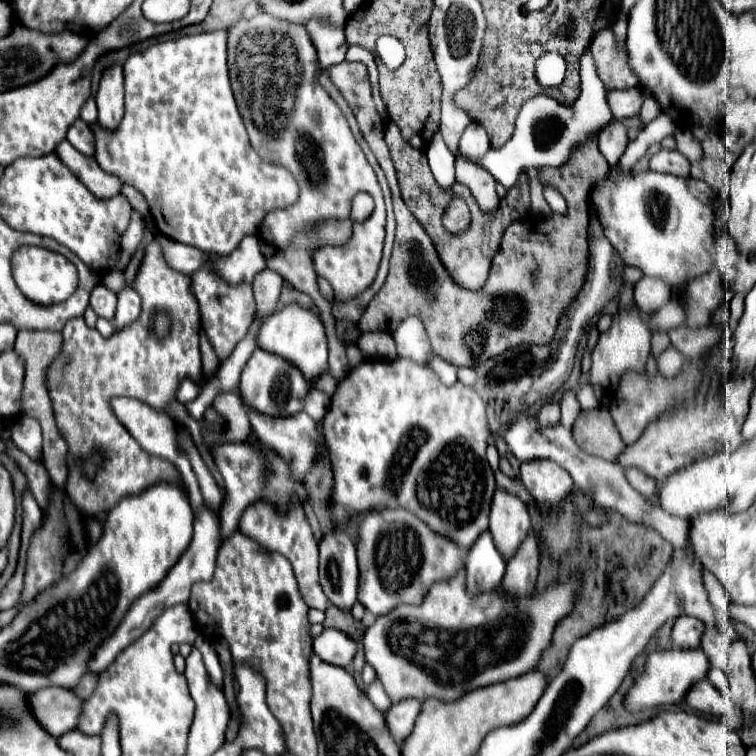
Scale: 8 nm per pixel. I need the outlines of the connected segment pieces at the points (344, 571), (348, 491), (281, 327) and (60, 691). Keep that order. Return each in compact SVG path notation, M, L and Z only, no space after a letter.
M334 529L320 541L320 585L332 605L350 611L356 603L356 543L348 531Z
M398 357L390 361L366 359L350 369L332 395L332 405L324 417L324 437L332 459L332 517L334 525L346 523L364 511L408 509L434 533L456 541L468 551L476 537L488 529L492 493L496 489L494 473L486 461L488 421L480 395L466 385L444 387L432 369Z
M290 303L286 307L282 307L280 311L272 313L270 317L266 317L266 321L260 327L258 345L262 349L268 349L270 353L276 353L276 355L292 361L294 365L298 365L298 369L304 373L306 381L318 377L320 373L324 373L328 369L328 343L326 343L326 335L324 335L324 325L316 313L312 313L310 309L304 309L296 303Z
M46 687L28 695L28 705L32 705L34 717L52 733L60 737L76 727L82 701L64 687Z

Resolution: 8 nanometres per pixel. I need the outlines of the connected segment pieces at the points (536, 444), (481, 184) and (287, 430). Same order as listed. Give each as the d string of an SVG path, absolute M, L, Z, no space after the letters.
M524 417L524 419L518 419L514 425L510 425L510 429L504 435L504 441L506 441L508 453L512 453L520 463L534 461L534 459L550 459L550 461L562 465L562 469L566 469L570 473L570 477L574 479L574 487L578 491L590 495L598 507L610 507L610 509L616 509L618 513L622 513L624 517L628 517L630 521L642 521L642 523L652 525L676 549L688 547L688 521L684 521L680 517L672 517L670 513L664 513L664 509L660 509L660 507L652 507L646 501L646 497L642 497L628 485L628 481L624 479L624 473L622 473L622 467L618 463L604 461L604 459L580 449L576 445L572 433L568 429L564 429L562 425L540 429L536 417Z
M459 157L455 163L456 181L466 185L476 199L482 213L492 213L498 207L498 193L496 193L496 181L486 171L478 169L478 166Z
M244 405L246 413L248 413L248 419L250 419L250 425L252 425L252 431L256 433L256 437L264 443L264 445L270 445L276 453L280 453L292 467L292 471L296 473L296 477L304 479L304 475L308 473L308 469L312 467L312 461L314 457L318 455L316 451L316 443L318 443L318 433L316 433L316 421L312 417L308 417L304 411L292 415L292 417L268 417L268 415L262 415L262 413L256 413L256 409Z

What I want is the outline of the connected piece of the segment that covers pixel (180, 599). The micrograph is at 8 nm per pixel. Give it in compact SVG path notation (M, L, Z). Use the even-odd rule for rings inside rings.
M202 505L198 511L198 517L194 521L192 543L184 551L184 557L180 557L180 561L168 571L168 577L164 577L164 581L160 581L160 585L156 585L156 589L152 589L152 593L144 593L144 597L140 597L140 601L132 603L132 609L128 609L128 613L124 615L124 621L120 621L120 629L116 629L116 633L112 633L112 637L108 637L108 641L104 641L104 645L100 645L100 649L96 649L96 657L92 657L92 661L88 661L88 671L98 675L104 669L108 669L108 665L112 665L112 661L118 657L118 653L124 651L132 641L136 641L164 609L180 605L180 603L188 603L192 583L212 579L212 573L216 567L216 553L218 553L220 545L222 545L220 515L214 513L208 505Z

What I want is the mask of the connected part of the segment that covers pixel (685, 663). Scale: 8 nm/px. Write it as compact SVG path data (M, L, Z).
M670 649L670 651L656 651L648 655L646 667L642 677L632 685L630 693L626 695L626 709L628 711L640 711L644 707L658 707L658 705L672 705L684 699L684 695L690 691L690 687L702 679L706 679L710 669L708 655L698 649Z

